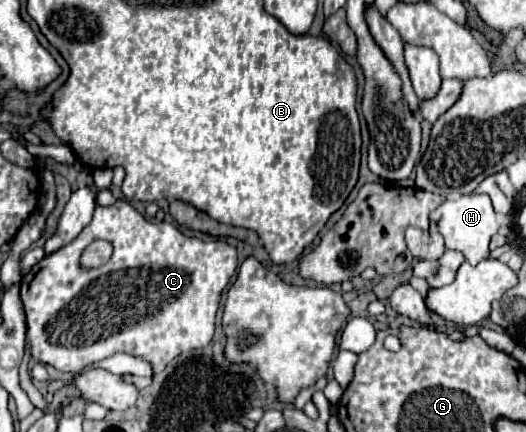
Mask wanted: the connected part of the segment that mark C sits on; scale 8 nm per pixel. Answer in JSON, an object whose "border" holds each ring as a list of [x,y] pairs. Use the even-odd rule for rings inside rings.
{"border":[[[116,201],[110,207],[96,207],[92,221],[82,229],[82,233],[68,245],[64,245],[62,249],[46,255],[42,261],[38,261],[30,273],[26,273],[22,277],[22,289],[20,289],[20,297],[24,303],[24,311],[26,311],[26,337],[30,341],[32,347],[32,357],[38,359],[44,365],[52,365],[58,371],[64,373],[80,373],[86,365],[92,365],[96,361],[102,361],[106,357],[112,357],[114,353],[130,353],[134,357],[142,357],[146,361],[152,363],[154,373],[160,373],[174,357],[178,357],[184,351],[190,349],[202,349],[212,341],[214,335],[214,321],[216,321],[216,311],[220,307],[220,293],[224,291],[224,287],[228,285],[230,277],[236,273],[238,267],[238,253],[232,245],[228,245],[226,241],[200,241],[196,237],[186,237],[182,235],[174,225],[170,223],[150,223],[144,219],[144,215],[140,215],[128,201]],[[94,239],[106,239],[114,245],[114,253],[110,257],[108,263],[104,263],[102,267],[96,269],[86,269],[80,267],[80,253],[86,249],[86,245],[90,245]]]}

